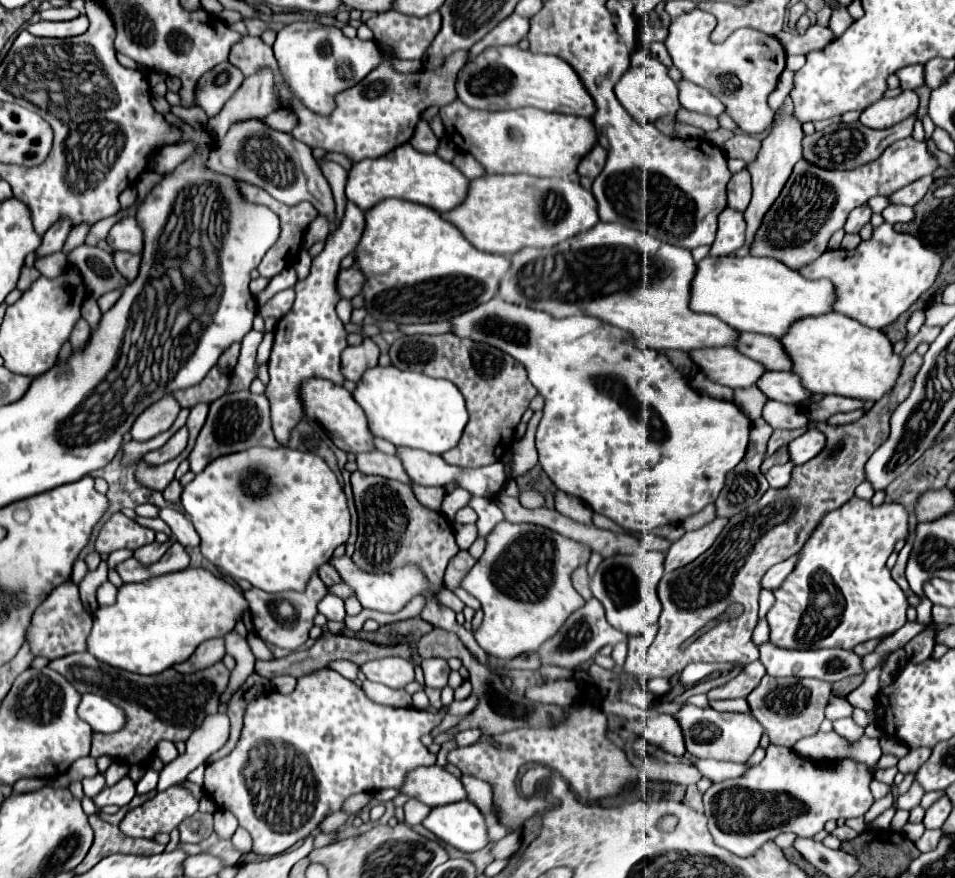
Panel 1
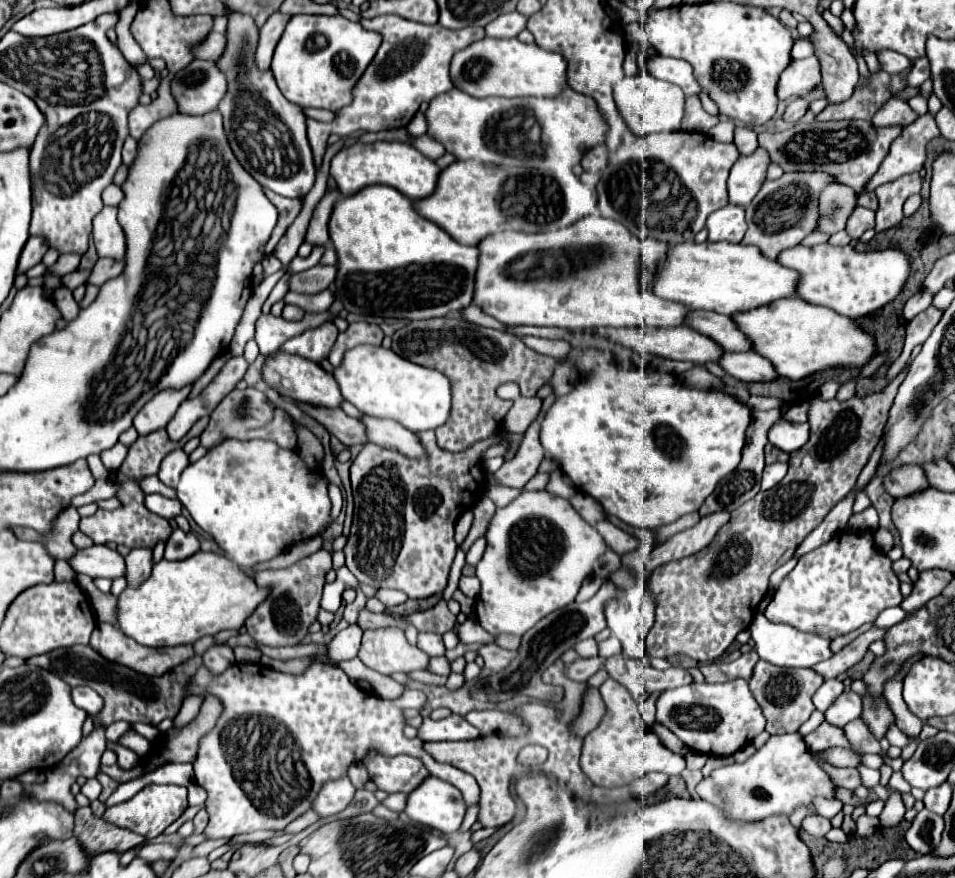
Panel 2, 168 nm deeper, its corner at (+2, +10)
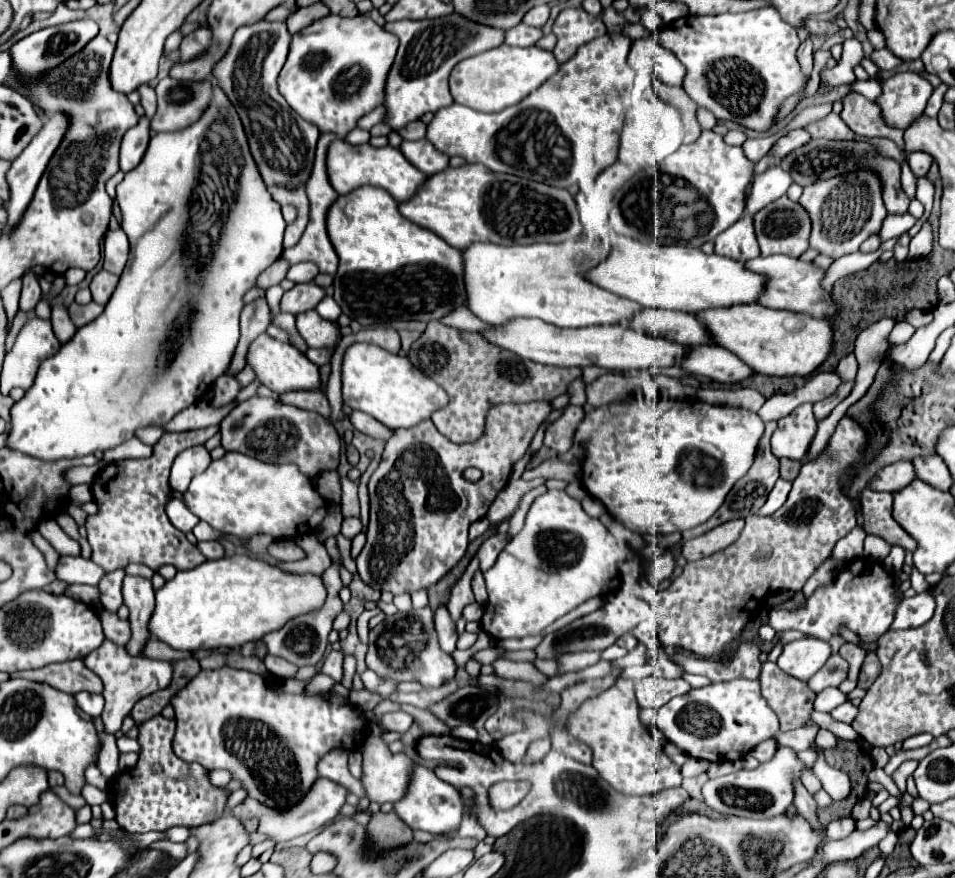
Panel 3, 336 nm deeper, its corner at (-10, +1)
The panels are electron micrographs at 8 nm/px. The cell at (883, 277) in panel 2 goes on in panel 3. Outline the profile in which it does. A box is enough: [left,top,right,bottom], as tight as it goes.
[745,255,833,317]

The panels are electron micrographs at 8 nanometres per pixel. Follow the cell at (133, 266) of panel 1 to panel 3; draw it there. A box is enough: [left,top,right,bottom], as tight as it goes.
[89,271,119,305]

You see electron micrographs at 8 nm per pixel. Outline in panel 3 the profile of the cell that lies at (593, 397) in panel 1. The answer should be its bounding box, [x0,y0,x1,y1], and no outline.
[575,399,763,535]

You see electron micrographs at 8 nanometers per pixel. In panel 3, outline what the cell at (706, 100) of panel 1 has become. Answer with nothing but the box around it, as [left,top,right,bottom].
[627,37,683,85]

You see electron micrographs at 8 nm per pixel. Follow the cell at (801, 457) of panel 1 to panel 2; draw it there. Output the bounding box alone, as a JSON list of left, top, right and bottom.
[769,418,809,452]

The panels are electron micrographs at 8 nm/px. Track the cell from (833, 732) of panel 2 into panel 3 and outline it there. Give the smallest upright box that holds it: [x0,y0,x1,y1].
[817,729,835,749]

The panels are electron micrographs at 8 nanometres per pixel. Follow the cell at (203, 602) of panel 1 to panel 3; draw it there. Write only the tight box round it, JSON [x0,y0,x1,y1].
[149,555,327,651]

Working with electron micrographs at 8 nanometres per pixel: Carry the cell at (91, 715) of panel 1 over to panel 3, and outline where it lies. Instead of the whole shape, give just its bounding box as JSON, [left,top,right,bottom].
[75,691,103,717]

